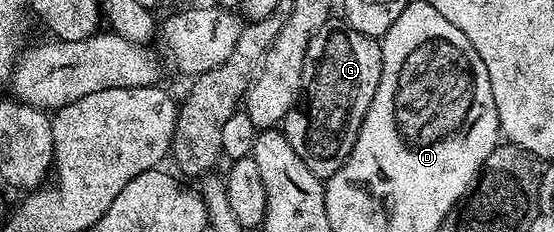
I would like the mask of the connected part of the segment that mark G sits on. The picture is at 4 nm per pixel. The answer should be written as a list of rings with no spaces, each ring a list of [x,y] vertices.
[[[342,20],[325,22],[312,36],[308,44],[308,52],[304,56],[302,69],[302,92],[300,95],[302,114],[306,117],[306,130],[285,131],[288,144],[296,148],[296,156],[312,168],[312,172],[320,179],[331,178],[348,160],[352,148],[356,144],[356,136],[364,124],[364,116],[372,104],[372,96],[376,96],[376,88],[380,84],[382,71],[382,44],[379,39],[369,38],[356,28],[346,25]]]

